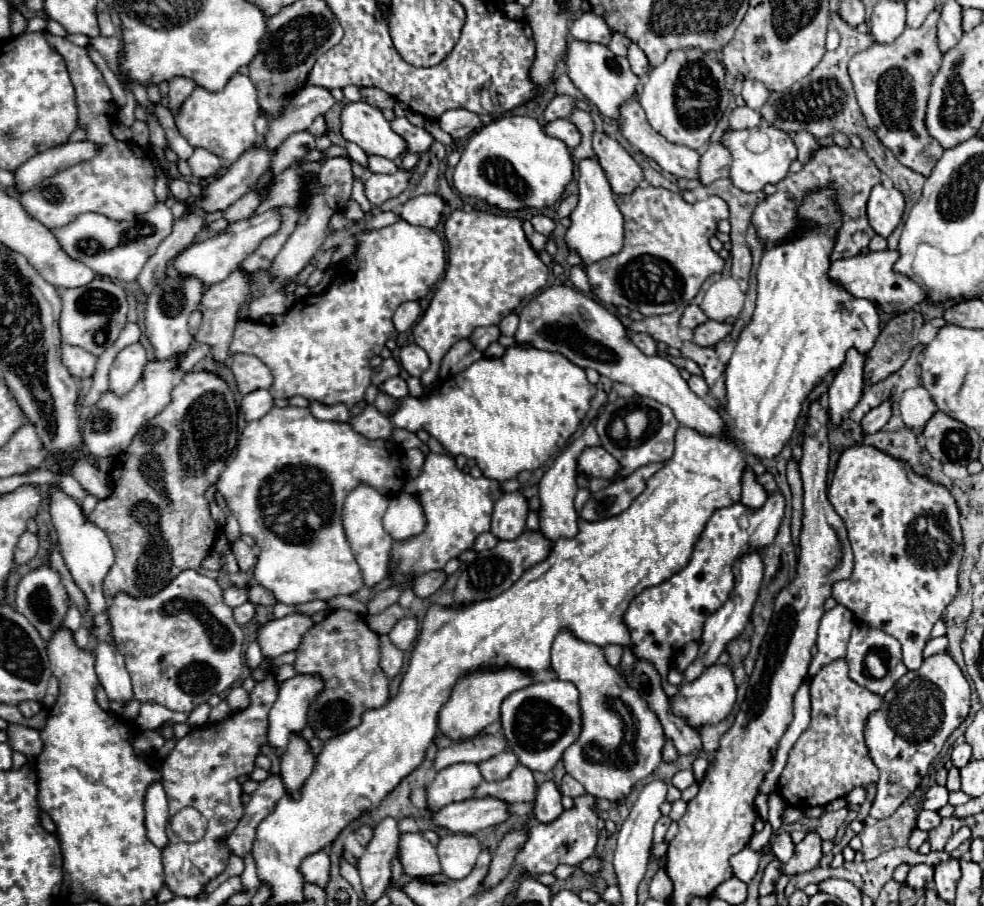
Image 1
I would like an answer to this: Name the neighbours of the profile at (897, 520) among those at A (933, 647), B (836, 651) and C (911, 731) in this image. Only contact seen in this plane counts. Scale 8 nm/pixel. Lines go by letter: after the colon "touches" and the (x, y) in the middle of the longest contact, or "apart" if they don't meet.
A: touches (923, 648)
B: touches (849, 610)
C: touches (918, 667)

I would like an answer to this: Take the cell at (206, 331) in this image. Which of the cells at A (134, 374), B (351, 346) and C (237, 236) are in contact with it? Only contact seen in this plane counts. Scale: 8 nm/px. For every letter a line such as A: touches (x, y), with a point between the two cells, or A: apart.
A: apart
B: touches (232, 336)
C: touches (222, 279)

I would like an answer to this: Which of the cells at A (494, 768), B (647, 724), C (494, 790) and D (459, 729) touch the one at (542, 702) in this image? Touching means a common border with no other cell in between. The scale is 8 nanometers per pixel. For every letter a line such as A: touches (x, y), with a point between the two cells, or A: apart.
A: touches (515, 755)
B: touches (580, 712)
C: touches (525, 766)
D: touches (509, 695)

